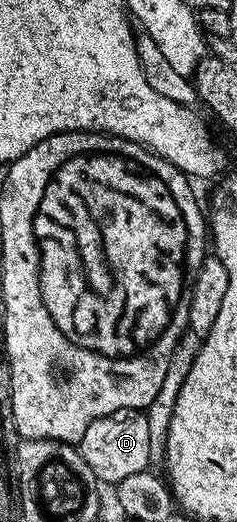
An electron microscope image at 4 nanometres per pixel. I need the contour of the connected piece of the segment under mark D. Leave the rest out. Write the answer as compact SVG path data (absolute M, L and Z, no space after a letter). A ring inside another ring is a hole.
M124 410L93 420L93 424L85 428L85 436L81 436L77 449L85 464L89 464L93 476L103 484L118 484L125 480L125 476L134 476L136 472L148 469L153 459L149 448L149 420L146 413Z

